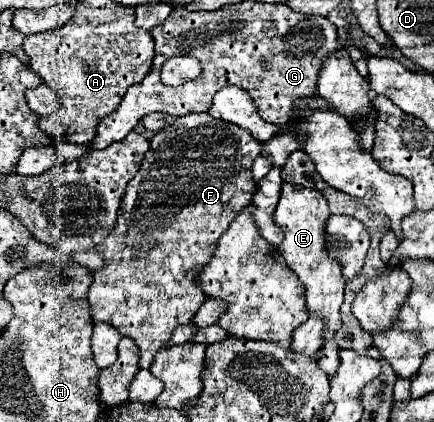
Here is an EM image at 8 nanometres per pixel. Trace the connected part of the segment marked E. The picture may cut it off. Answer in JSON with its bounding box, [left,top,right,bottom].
[273,184,343,376]

